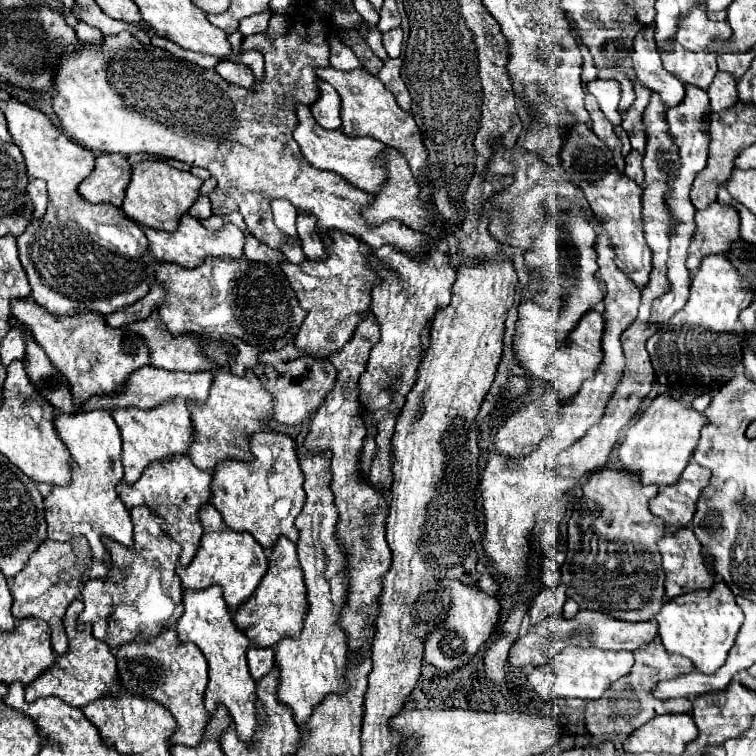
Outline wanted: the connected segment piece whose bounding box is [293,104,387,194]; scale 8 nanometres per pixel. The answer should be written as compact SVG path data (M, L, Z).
M297 106L297 118L299 126L293 132L293 138L297 140L301 154L309 164L321 170L331 170L341 174L349 184L355 188L361 188L363 192L377 194L383 184L387 184L387 160L385 160L385 144L379 144L379 140L373 140L369 136L363 138L349 138L343 134L343 130L327 130L317 124L317 120L311 116L311 110L307 106Z

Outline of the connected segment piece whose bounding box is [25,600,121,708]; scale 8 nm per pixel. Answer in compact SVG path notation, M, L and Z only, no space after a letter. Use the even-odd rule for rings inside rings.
M75 600L65 614L65 632L69 636L69 652L61 658L57 658L55 666L49 668L43 676L39 676L35 682L31 682L25 688L25 700L35 702L39 698L47 696L57 696L69 706L75 708L85 708L87 704L105 698L105 696L115 696L121 688L119 684L119 674L117 674L117 664L115 656L111 654L111 648L103 644L101 640L93 638L91 626L79 622L79 614L83 612L83 602Z

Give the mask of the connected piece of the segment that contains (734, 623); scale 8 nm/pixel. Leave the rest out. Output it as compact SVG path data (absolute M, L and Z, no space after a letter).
M717 582L711 590L697 590L665 602L655 620L659 624L659 636L667 652L675 652L689 658L695 670L703 674L713 674L727 660L727 654L743 624L743 612L737 606L735 596L727 588L727 584Z

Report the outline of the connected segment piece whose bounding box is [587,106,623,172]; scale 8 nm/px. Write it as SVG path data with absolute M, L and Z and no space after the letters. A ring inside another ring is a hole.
M587 106L587 112L591 116L593 122L593 132L613 150L615 154L615 166L619 172L623 172L623 156L621 156L621 140L617 138L617 134L613 132L613 124L603 116L603 112L597 106Z

